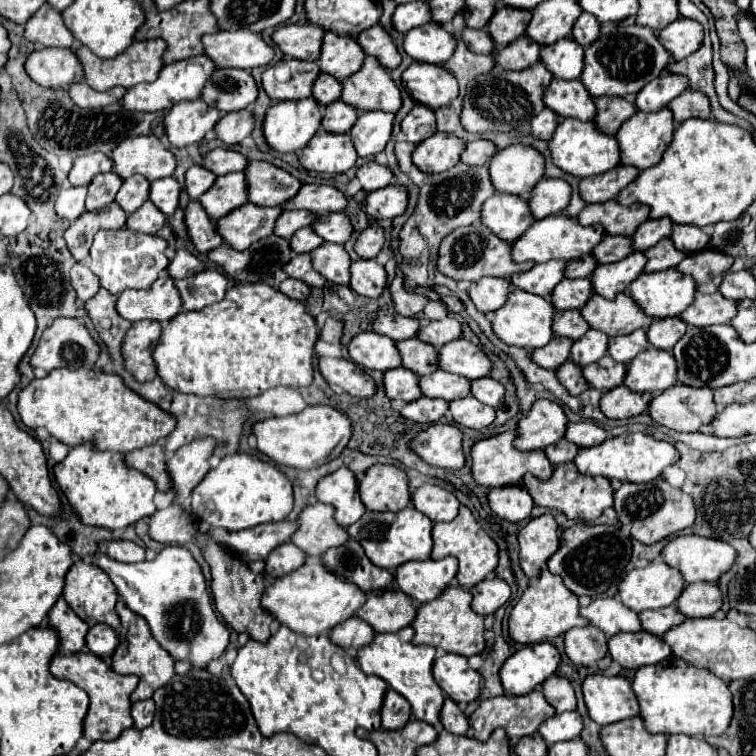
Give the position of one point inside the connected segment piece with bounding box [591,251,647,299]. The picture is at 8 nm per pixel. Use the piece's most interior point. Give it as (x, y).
(609, 280)

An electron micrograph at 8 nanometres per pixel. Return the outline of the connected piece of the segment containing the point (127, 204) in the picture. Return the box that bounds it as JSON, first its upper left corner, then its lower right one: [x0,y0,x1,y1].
[115,175,149,215]

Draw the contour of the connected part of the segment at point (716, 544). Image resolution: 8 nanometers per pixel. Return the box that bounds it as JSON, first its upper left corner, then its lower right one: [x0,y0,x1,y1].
[663,535,737,583]

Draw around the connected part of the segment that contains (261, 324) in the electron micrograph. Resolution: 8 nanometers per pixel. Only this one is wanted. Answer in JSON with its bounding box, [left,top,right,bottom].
[153,283,317,399]

